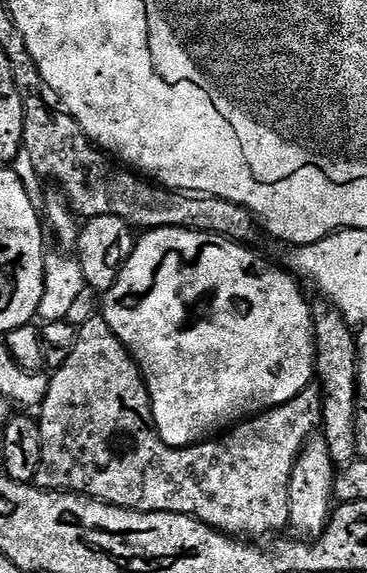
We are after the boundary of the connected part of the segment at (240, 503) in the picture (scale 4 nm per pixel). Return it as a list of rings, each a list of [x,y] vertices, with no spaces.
[[[102,314],[91,316],[87,322],[77,328],[75,333],[75,345],[65,358],[61,367],[50,373],[51,381],[46,381],[45,391],[38,405],[37,419],[39,422],[39,433],[41,434],[41,466],[34,478],[37,488],[46,488],[49,492],[74,492],[80,496],[90,496],[92,500],[103,500],[107,504],[116,504],[118,508],[128,508],[134,512],[176,512],[193,516],[202,524],[210,528],[217,528],[220,532],[226,532],[236,538],[259,538],[255,536],[267,536],[270,532],[279,532],[288,527],[291,515],[289,514],[289,482],[293,474],[293,466],[303,445],[312,439],[320,431],[323,423],[323,389],[318,383],[312,382],[307,385],[297,398],[285,402],[281,406],[271,408],[268,412],[258,413],[232,427],[226,433],[227,444],[220,438],[205,440],[201,444],[191,444],[188,448],[171,448],[159,437],[155,430],[155,420],[151,416],[151,399],[147,393],[147,384],[139,368],[135,365],[135,359],[127,353],[127,348],[111,332],[109,322],[105,322]]]

